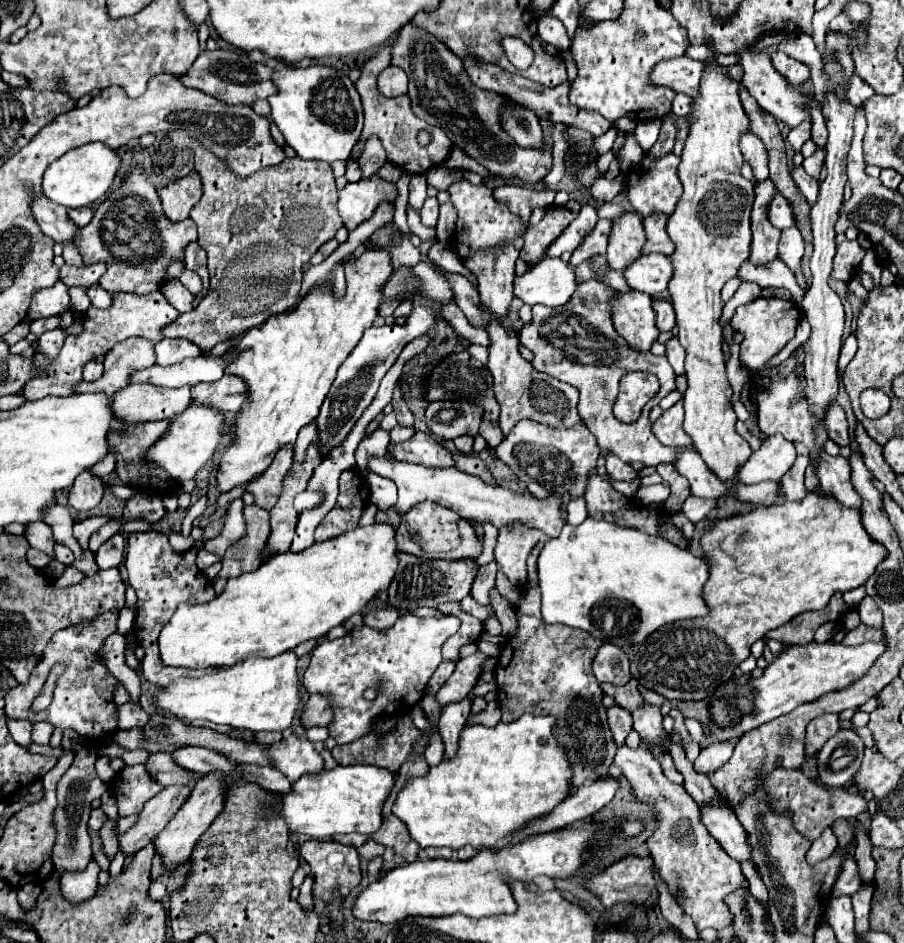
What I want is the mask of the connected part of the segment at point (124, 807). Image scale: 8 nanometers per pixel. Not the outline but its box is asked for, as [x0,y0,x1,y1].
[114,765,164,815]

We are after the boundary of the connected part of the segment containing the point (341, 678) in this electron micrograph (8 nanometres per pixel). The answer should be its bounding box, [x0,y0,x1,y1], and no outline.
[302,615,460,745]

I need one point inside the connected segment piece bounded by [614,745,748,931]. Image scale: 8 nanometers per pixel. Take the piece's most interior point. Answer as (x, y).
(688, 858)

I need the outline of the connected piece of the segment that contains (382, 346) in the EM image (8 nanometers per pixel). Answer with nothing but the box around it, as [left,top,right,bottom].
[316,305,490,459]

